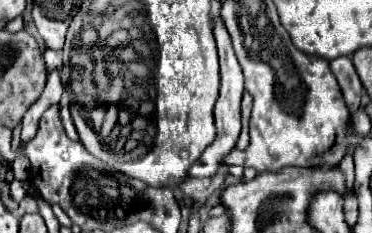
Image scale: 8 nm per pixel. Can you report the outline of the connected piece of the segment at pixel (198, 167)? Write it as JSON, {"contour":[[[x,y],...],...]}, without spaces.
{"contour":[[[221,16],[211,18],[211,24],[213,24],[213,36],[215,36],[215,42],[217,42],[219,64],[221,64],[221,88],[219,88],[219,98],[217,98],[217,104],[215,104],[215,128],[217,128],[217,136],[213,140],[213,144],[203,152],[203,156],[195,164],[191,164],[191,168],[188,171],[190,178],[204,178],[215,174],[217,168],[219,168],[219,160],[227,152],[231,152],[235,148],[237,136],[241,132],[241,114],[239,114],[241,98],[243,98],[243,74],[241,74],[241,66],[239,66],[239,62],[235,58],[235,52],[233,52],[233,46],[231,46],[231,36],[229,36]]]}

